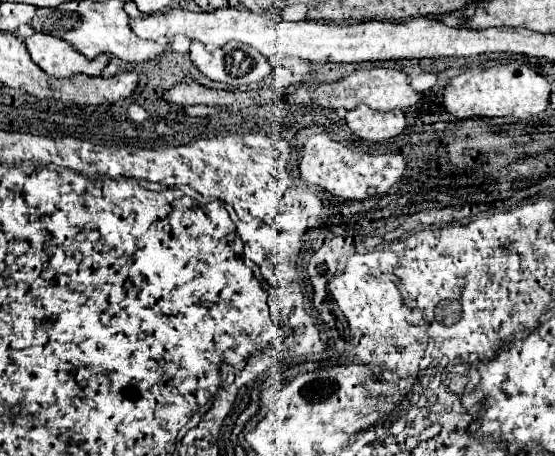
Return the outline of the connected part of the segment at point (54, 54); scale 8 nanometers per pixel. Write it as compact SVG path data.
M34 33L32 37L28 37L26 47L34 63L56 79L68 79L78 73L100 77L102 69L108 65L106 55L100 55L92 61L82 59L82 55L78 55L78 51L74 51L66 41L54 39L52 35L44 35L44 33Z

